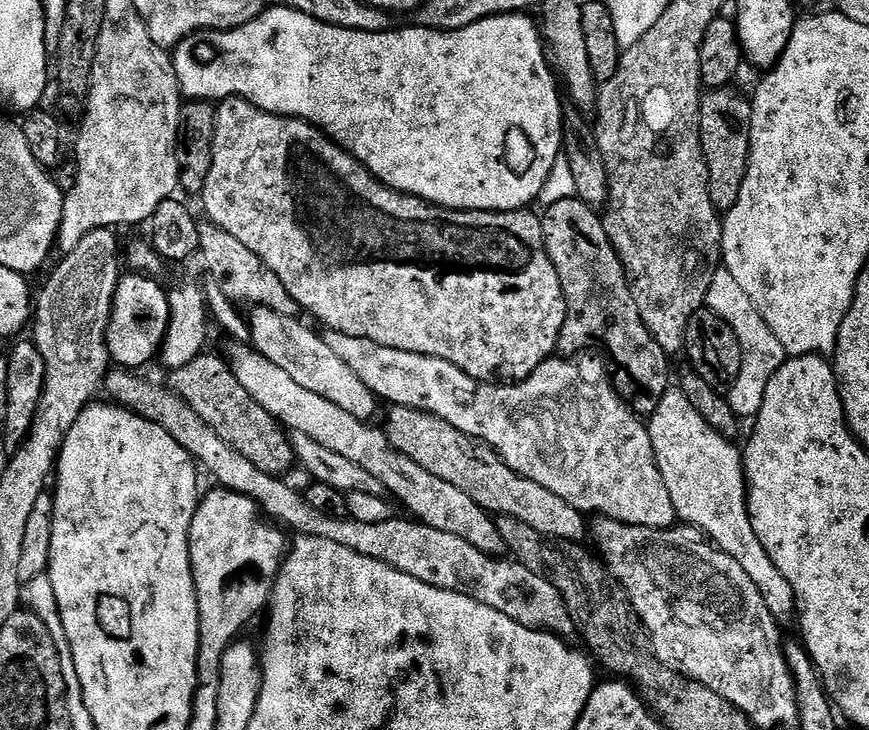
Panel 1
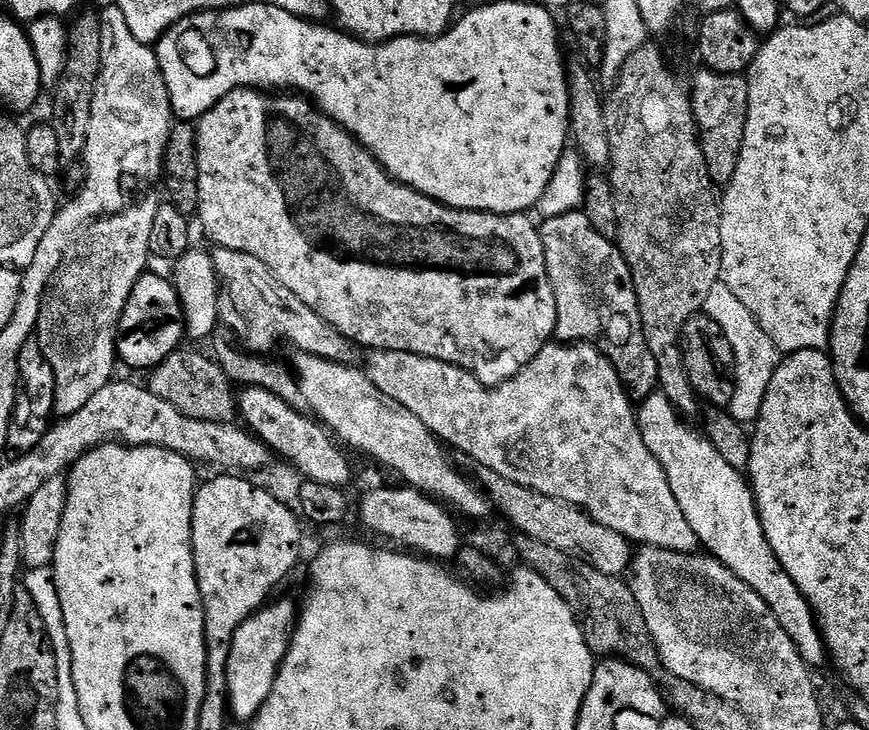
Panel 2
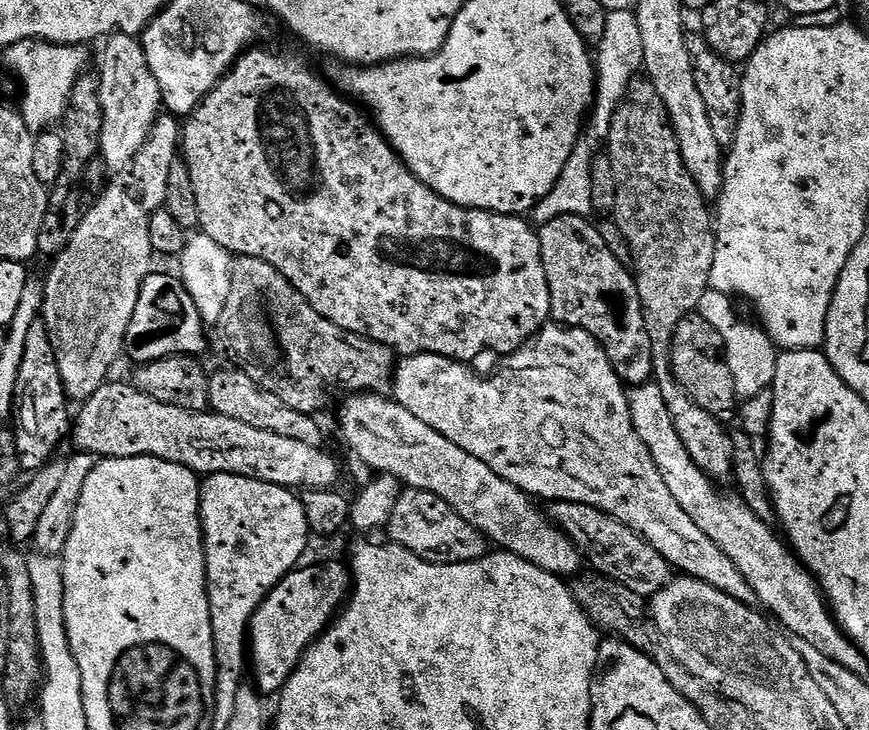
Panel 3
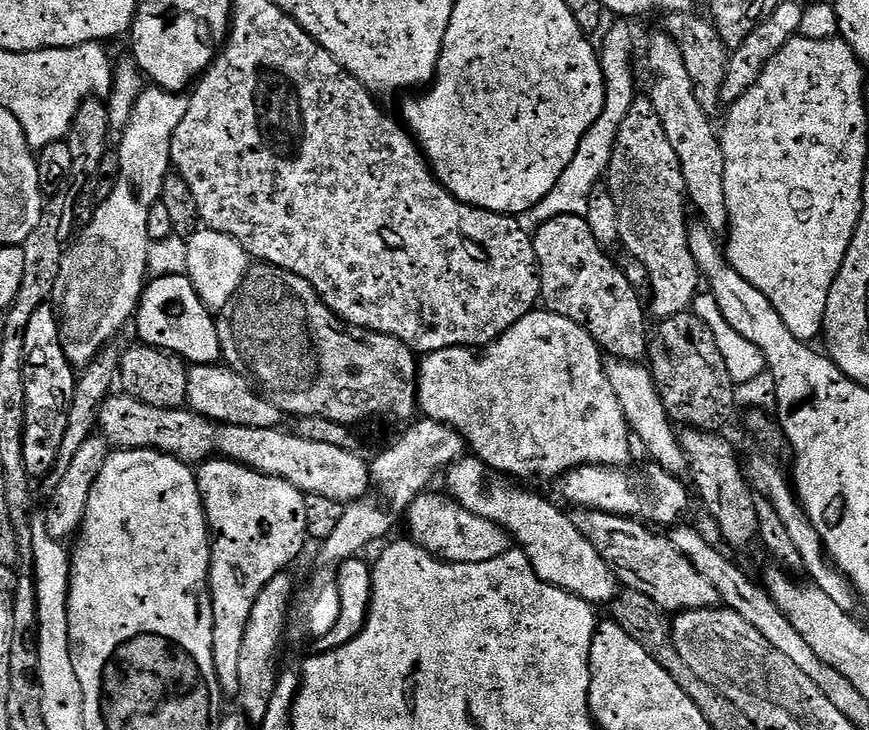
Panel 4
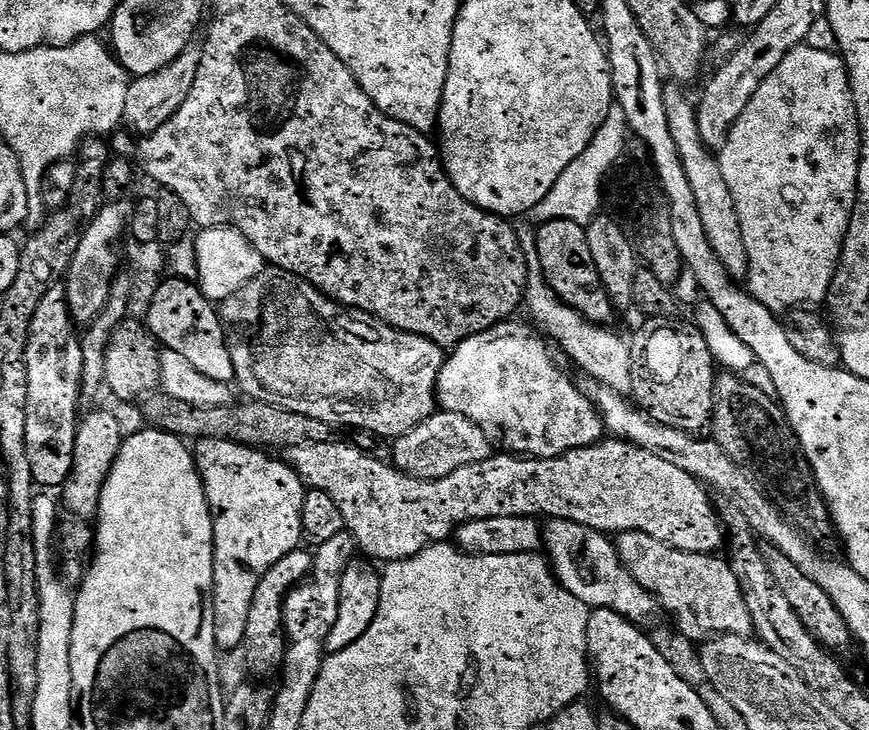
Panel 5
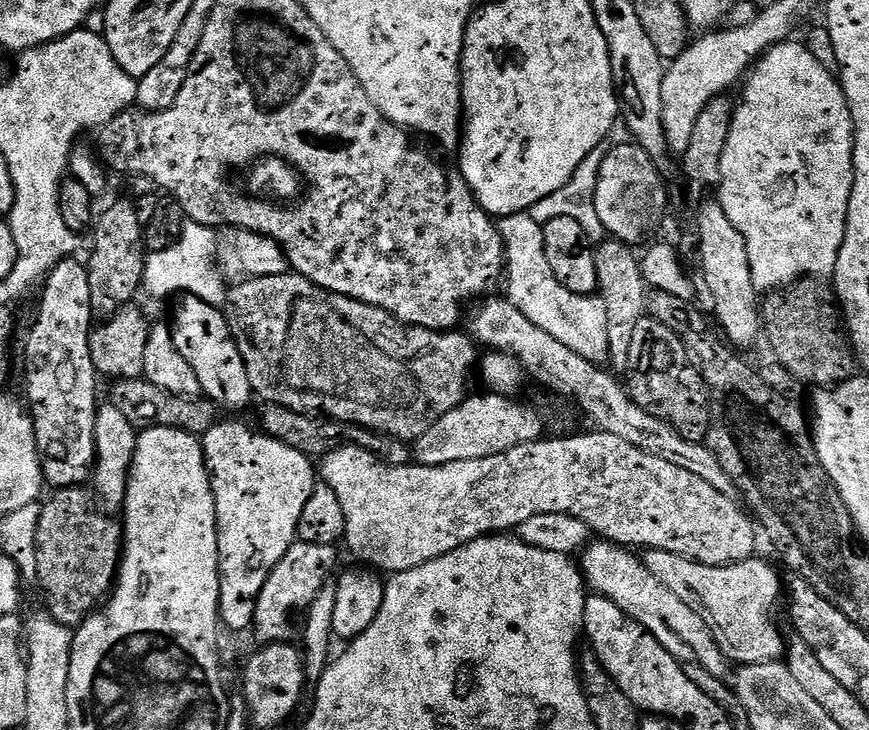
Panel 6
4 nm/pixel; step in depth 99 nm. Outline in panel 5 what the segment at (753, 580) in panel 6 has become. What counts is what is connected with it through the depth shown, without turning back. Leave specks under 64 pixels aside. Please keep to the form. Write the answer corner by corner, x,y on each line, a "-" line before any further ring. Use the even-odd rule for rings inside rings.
641,532
619,533
615,537
614,543
621,562
630,570
634,580
656,599
657,605
663,611
665,608
676,619
675,627
689,640
700,642
713,636
751,637
753,635
750,610
746,606
742,586
734,574
731,563
723,555
678,550
658,538
650,538
650,534

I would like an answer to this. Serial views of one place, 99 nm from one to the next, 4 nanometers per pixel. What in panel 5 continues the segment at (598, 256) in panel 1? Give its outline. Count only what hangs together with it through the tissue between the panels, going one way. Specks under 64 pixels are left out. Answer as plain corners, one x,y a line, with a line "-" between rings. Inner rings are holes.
551,220
535,229
536,253
540,259
539,272
544,275
550,290
566,306
585,316
592,324
611,325
614,303
604,289
602,278
591,260
585,225
566,220

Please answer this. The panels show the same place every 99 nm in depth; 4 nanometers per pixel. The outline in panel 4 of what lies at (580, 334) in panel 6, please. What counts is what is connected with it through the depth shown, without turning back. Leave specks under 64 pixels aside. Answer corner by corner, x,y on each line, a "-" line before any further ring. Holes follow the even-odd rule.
609,359
604,365
610,378
610,386
614,386
614,394
618,394
618,402
622,402
622,414
626,414
631,435
644,443
644,448
656,459
655,463
669,474
684,474
688,470
688,460
680,445
680,437
669,418
656,388
656,379
643,363
631,360

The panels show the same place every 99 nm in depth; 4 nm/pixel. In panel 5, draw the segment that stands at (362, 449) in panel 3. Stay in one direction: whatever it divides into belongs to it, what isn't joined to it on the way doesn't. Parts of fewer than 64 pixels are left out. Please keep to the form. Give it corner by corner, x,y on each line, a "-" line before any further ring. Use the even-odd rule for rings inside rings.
549,519
543,529
543,551
557,580
588,609
614,610
637,626
658,612
656,599
634,580
630,570
621,562
615,543
605,533
595,532
573,520

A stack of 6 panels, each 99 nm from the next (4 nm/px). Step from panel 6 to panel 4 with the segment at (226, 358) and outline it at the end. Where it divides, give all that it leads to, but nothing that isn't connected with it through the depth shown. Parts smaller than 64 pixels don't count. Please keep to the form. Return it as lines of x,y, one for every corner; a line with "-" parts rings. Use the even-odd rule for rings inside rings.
187,275
149,279
136,309
134,325
139,343
173,352
189,365
215,365
221,359
213,313
203,304

